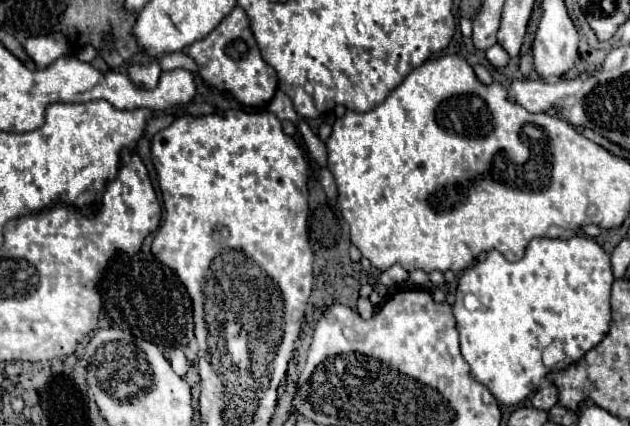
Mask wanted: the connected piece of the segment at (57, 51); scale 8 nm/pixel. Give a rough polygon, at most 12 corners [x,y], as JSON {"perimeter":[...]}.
{"perimeter":[[61,33],[31,37],[25,53],[39,69],[67,55]]}

